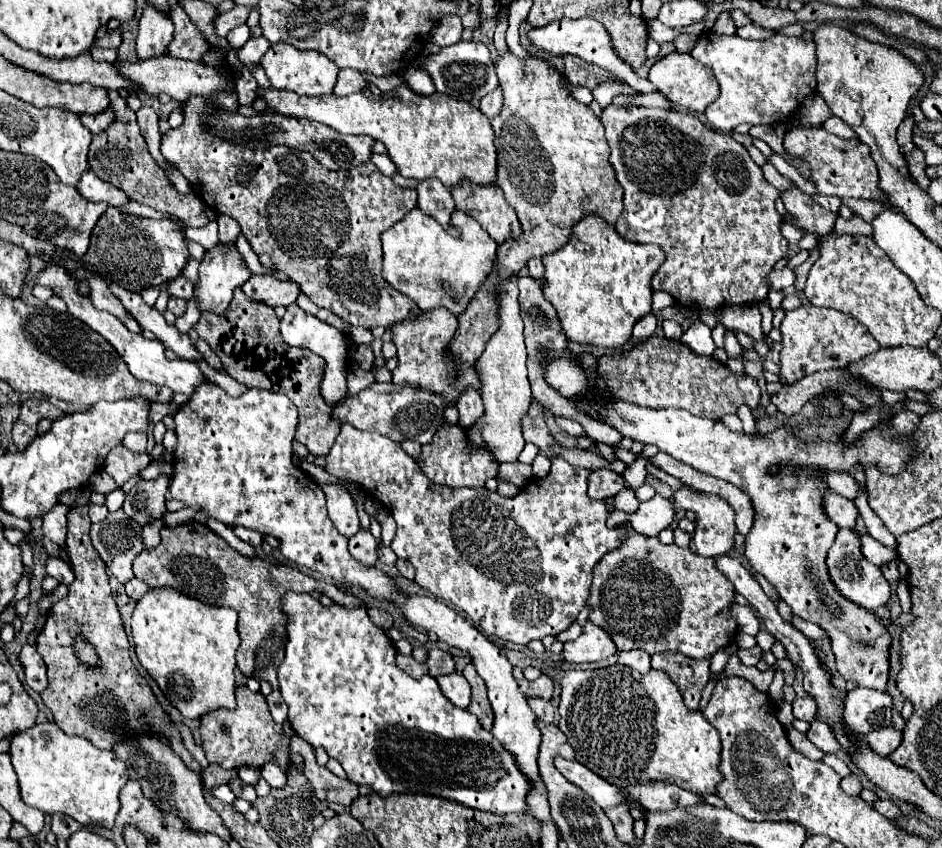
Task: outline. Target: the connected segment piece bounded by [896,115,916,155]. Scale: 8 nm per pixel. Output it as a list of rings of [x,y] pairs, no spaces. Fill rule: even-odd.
[[[910,115],[910,117],[906,117],[904,119],[904,123],[900,125],[900,129],[898,129],[898,145],[900,145],[900,149],[902,149],[902,153],[910,153],[912,149],[914,149],[914,145],[912,145],[912,129],[914,129],[914,117]]]

